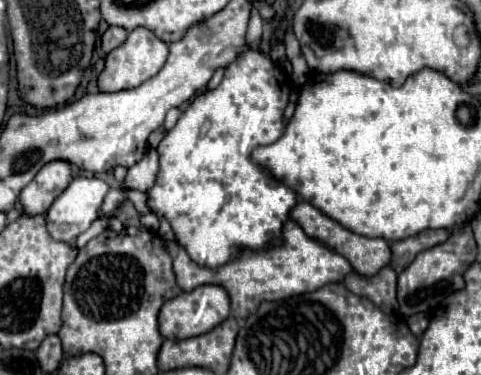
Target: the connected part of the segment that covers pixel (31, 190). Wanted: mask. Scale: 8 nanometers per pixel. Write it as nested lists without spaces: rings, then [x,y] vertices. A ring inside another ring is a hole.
[[[52,161],[44,165],[40,173],[20,193],[22,215],[44,215],[54,203],[54,199],[68,187],[70,181],[70,163]]]

